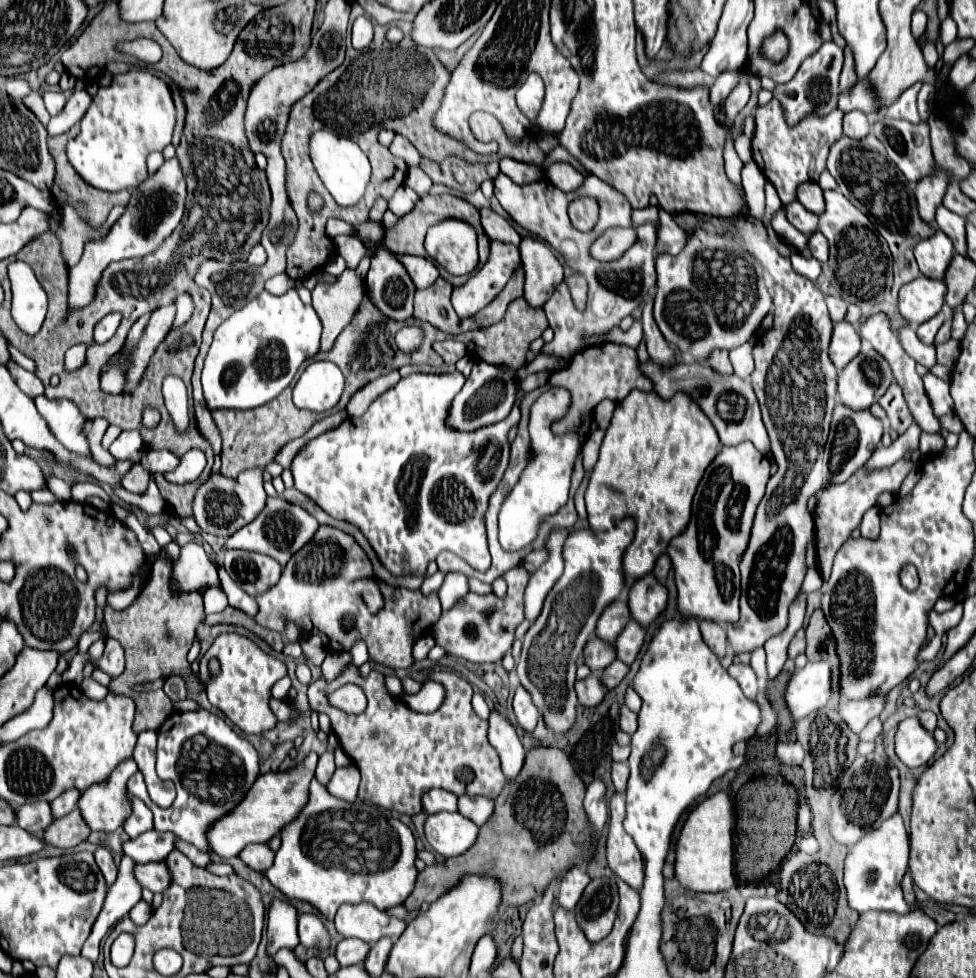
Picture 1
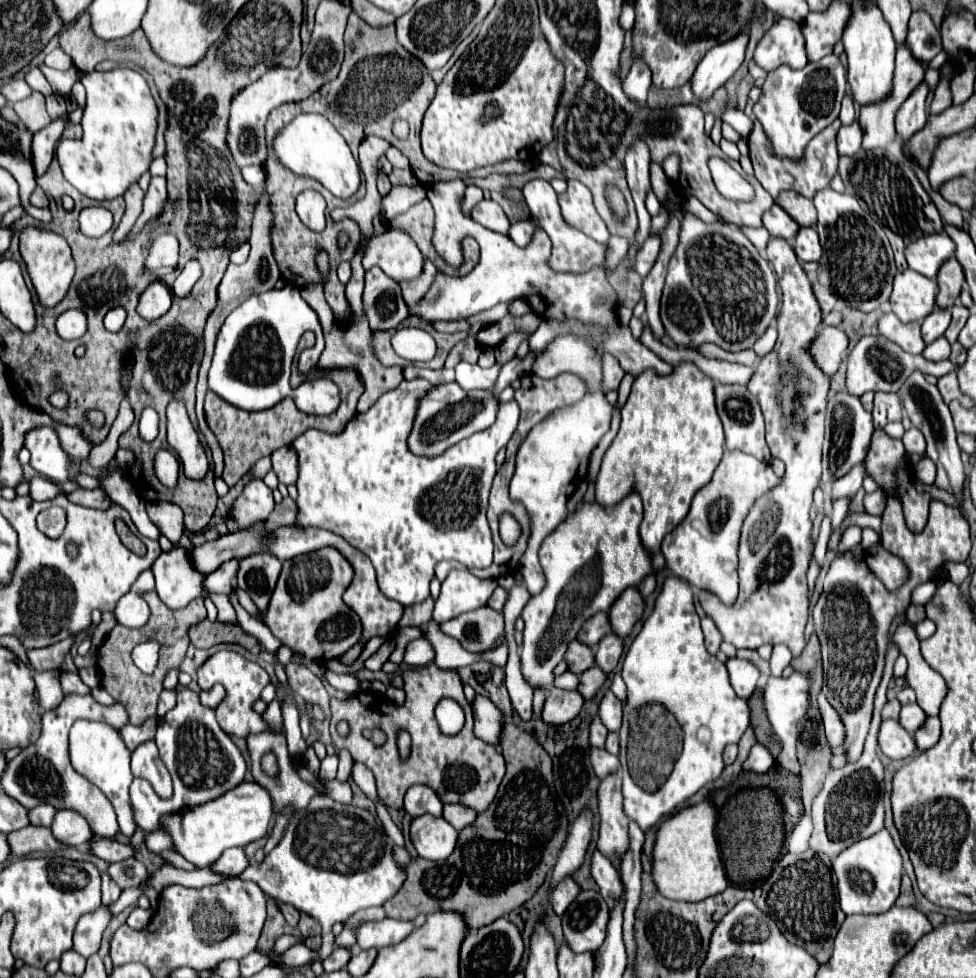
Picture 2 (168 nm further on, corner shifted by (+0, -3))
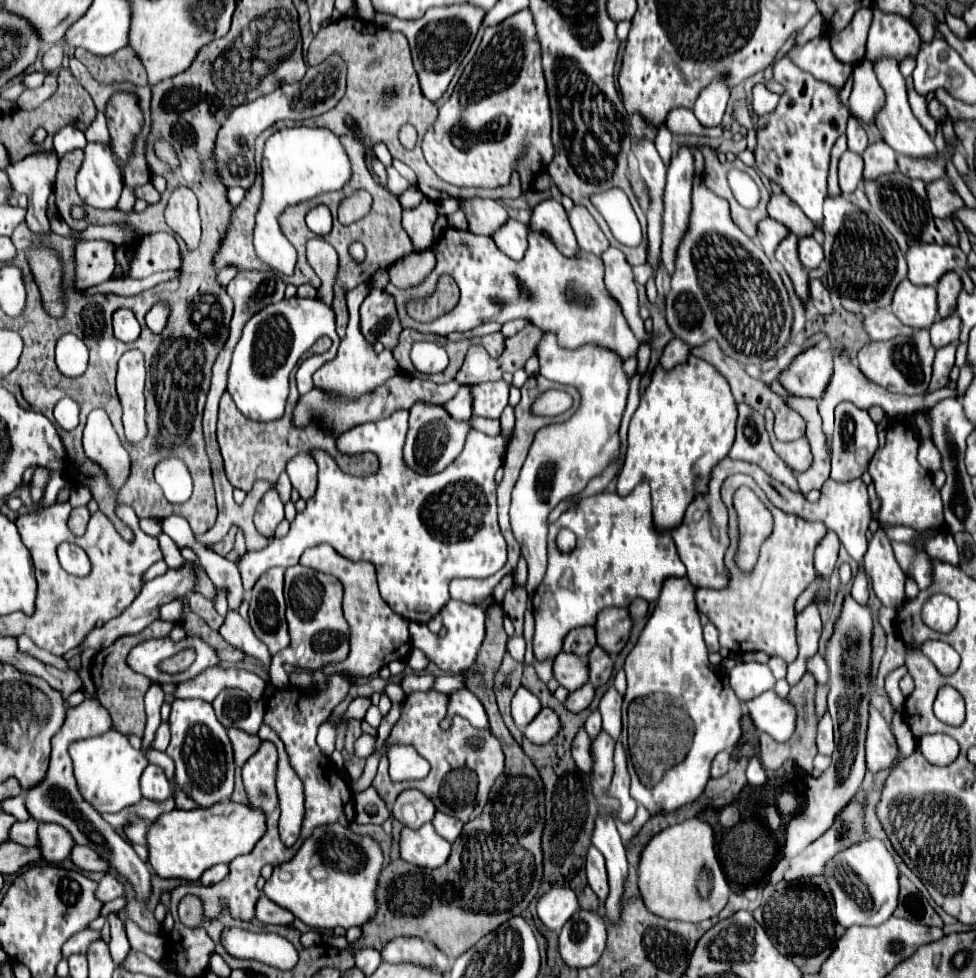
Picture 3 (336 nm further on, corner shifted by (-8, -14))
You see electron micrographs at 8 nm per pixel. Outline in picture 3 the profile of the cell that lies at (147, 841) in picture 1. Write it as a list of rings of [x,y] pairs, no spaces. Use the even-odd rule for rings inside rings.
[[[74,844],[72,854],[70,854],[70,860],[80,870],[92,870],[92,872],[106,872],[108,870],[108,864],[102,858],[98,858],[98,854],[92,848],[88,848],[88,846]]]

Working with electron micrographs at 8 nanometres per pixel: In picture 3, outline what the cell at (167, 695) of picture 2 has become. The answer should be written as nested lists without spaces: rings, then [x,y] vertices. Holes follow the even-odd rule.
[[[162,724],[162,726],[156,730],[156,738],[154,738],[152,746],[154,746],[154,750],[164,752],[166,746],[168,746],[168,742],[170,742],[170,730],[168,730],[168,724]]]

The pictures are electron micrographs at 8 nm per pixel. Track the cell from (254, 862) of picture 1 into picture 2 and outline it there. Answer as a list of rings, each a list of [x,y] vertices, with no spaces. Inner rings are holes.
[[[232,847],[222,853],[222,857],[212,865],[212,871],[226,873],[226,875],[240,875],[250,865],[244,849]]]

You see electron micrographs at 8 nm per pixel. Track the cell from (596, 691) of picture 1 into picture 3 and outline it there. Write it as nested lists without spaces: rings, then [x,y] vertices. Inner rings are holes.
[[[542,708],[538,716],[524,728],[524,736],[534,744],[550,742],[552,736],[556,736],[560,730],[560,720],[550,708]]]

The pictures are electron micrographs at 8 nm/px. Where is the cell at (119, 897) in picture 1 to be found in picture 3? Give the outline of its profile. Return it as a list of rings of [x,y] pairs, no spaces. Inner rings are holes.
[[[82,930],[80,934],[74,934],[72,938],[68,938],[68,942],[64,942],[62,946],[62,956],[68,958],[72,954],[86,954],[86,948],[90,946],[90,942],[94,942],[96,938],[100,938],[100,932],[96,930]]]

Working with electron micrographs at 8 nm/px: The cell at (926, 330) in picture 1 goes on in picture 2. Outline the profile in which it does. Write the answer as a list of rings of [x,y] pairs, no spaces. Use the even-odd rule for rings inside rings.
[[[934,309],[922,323],[922,339],[924,343],[932,343],[938,337],[944,335],[950,323],[950,311],[948,309]]]

